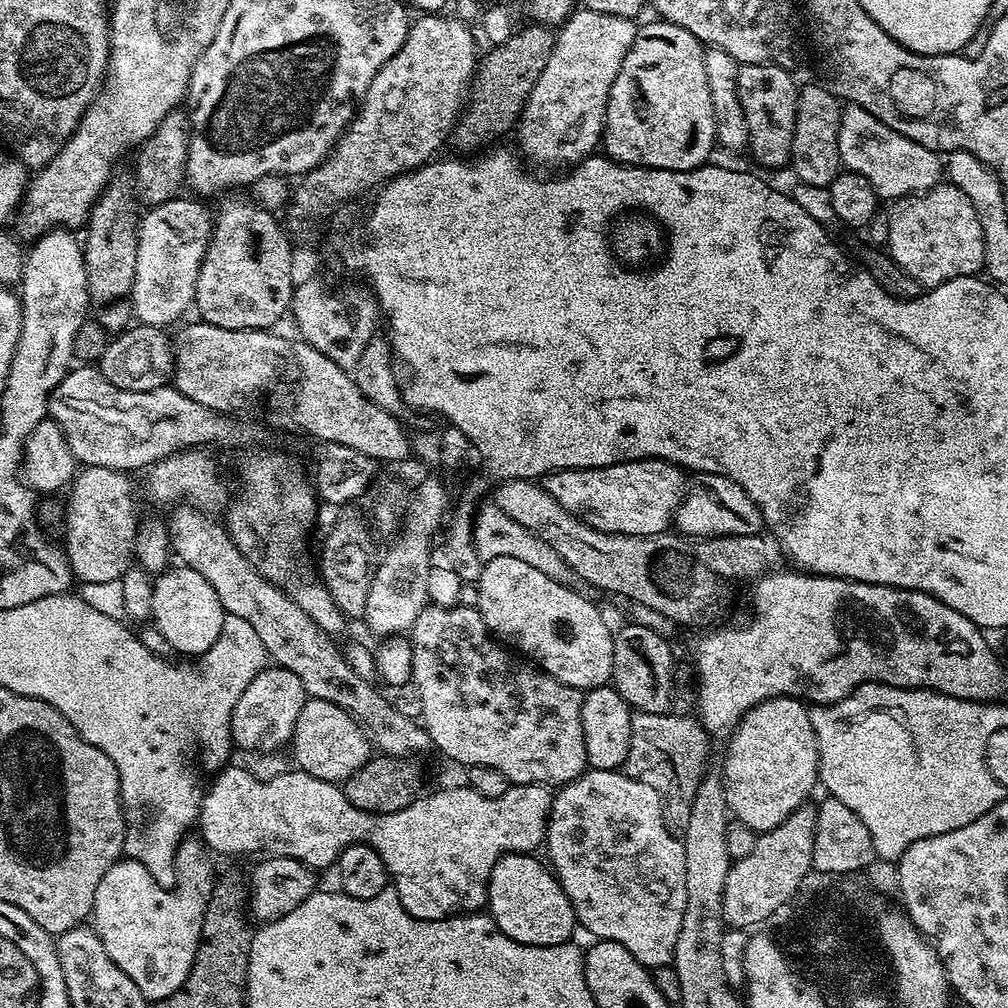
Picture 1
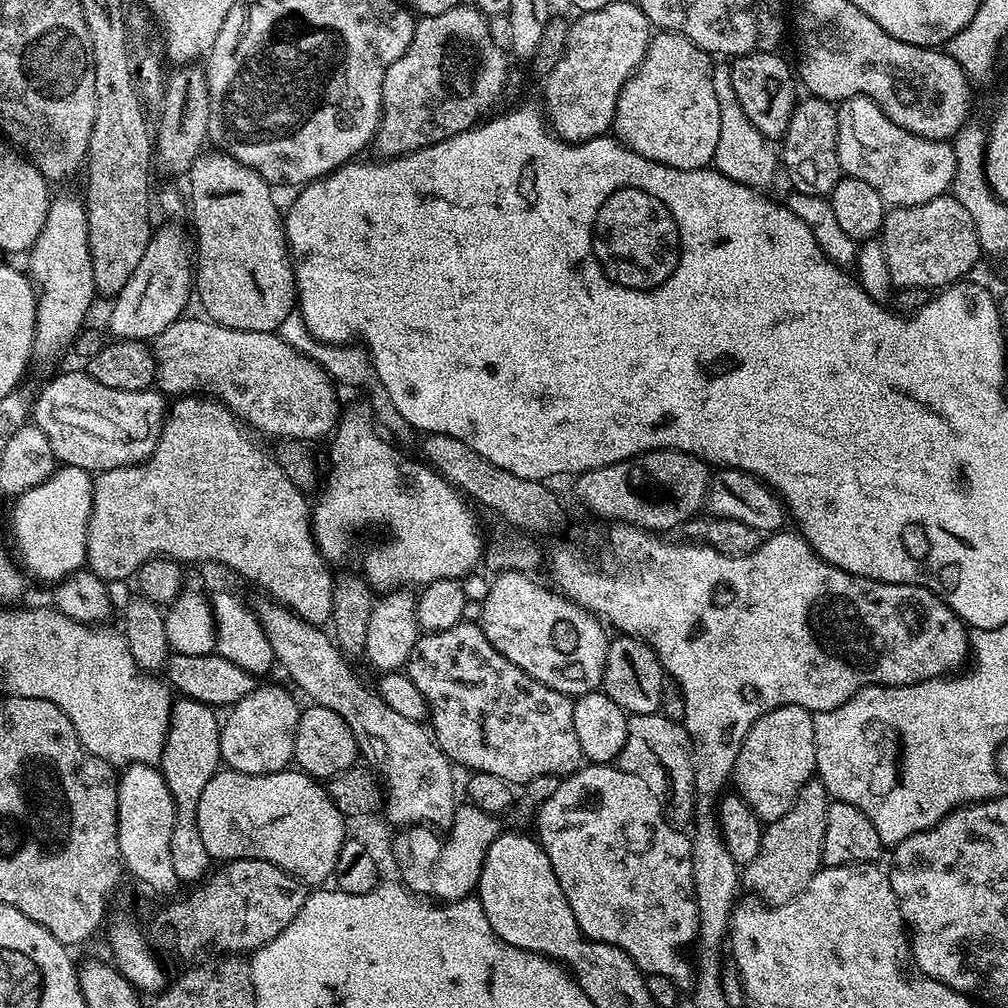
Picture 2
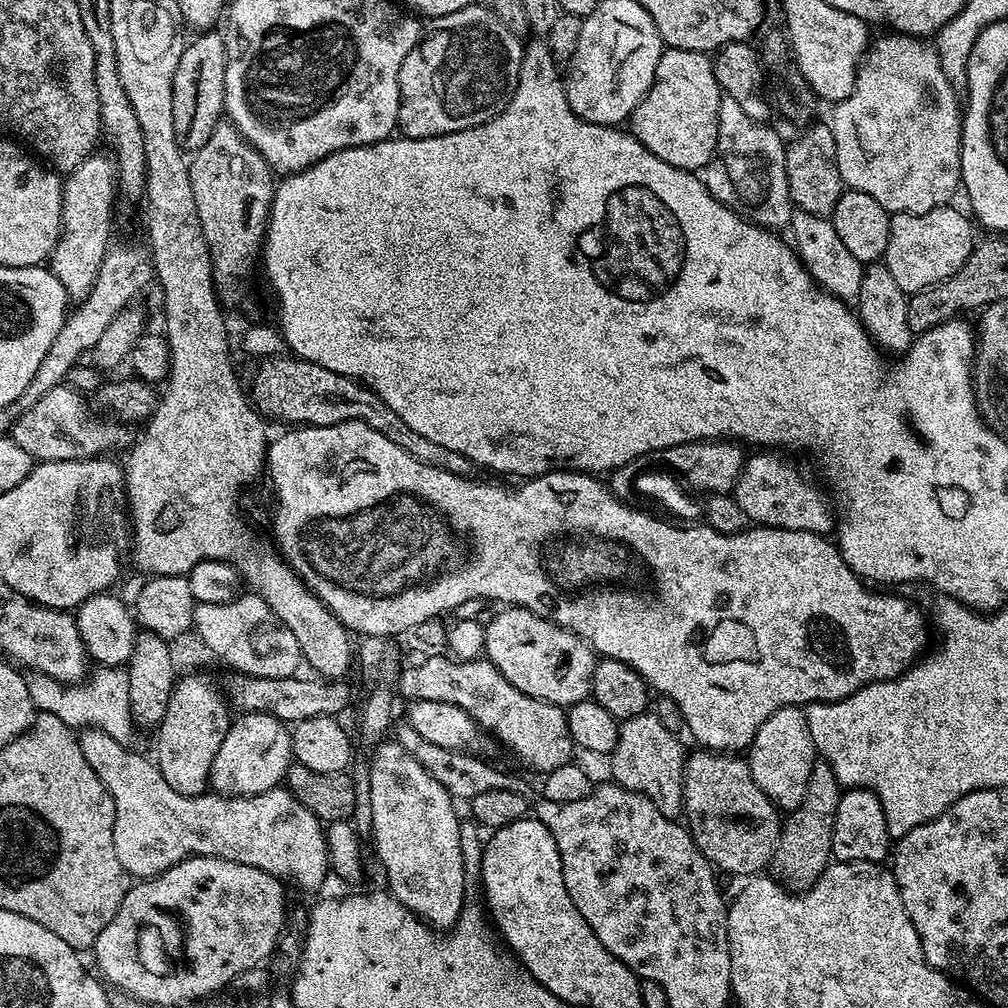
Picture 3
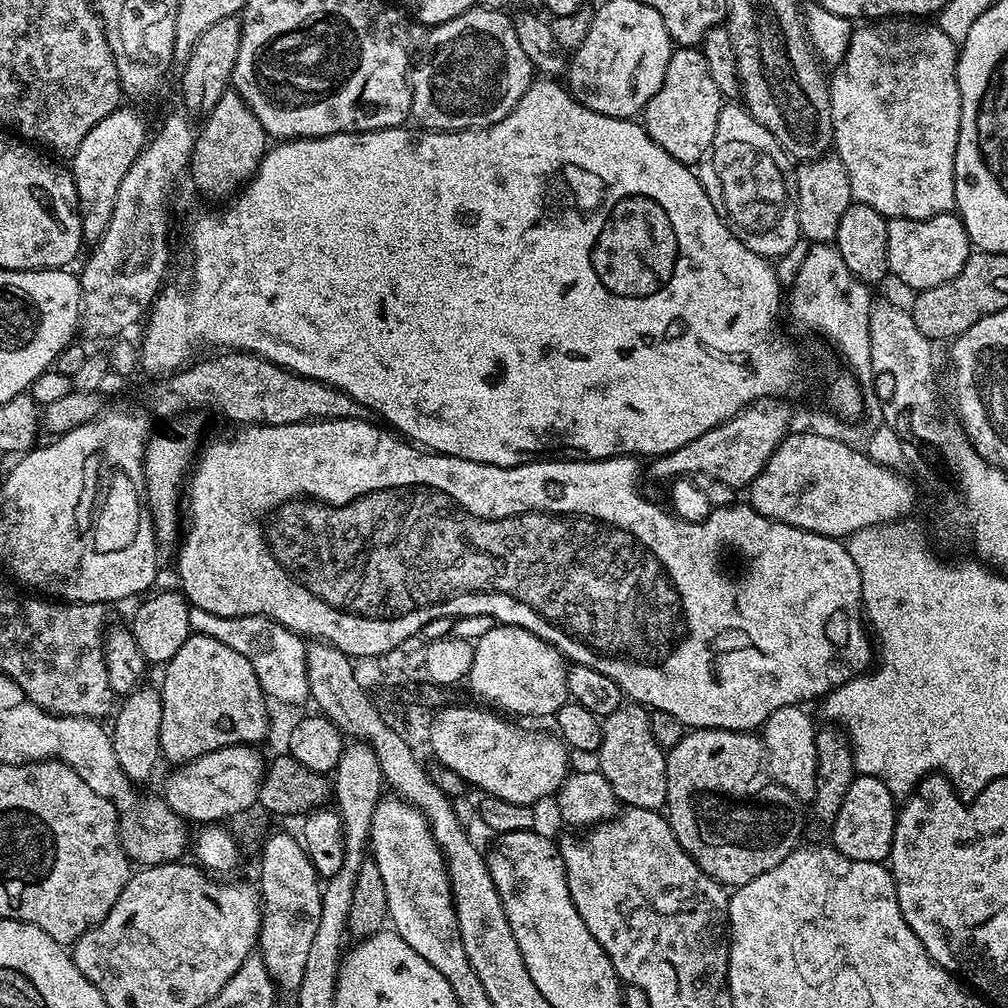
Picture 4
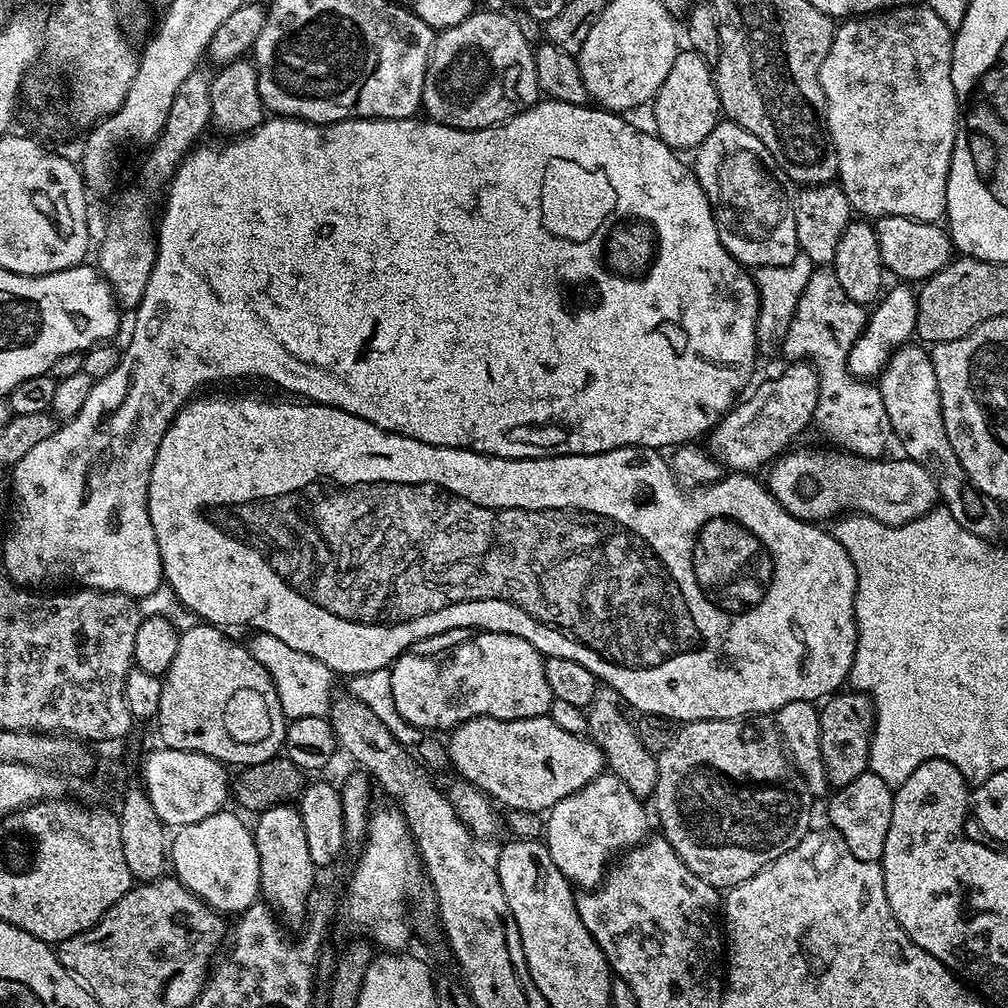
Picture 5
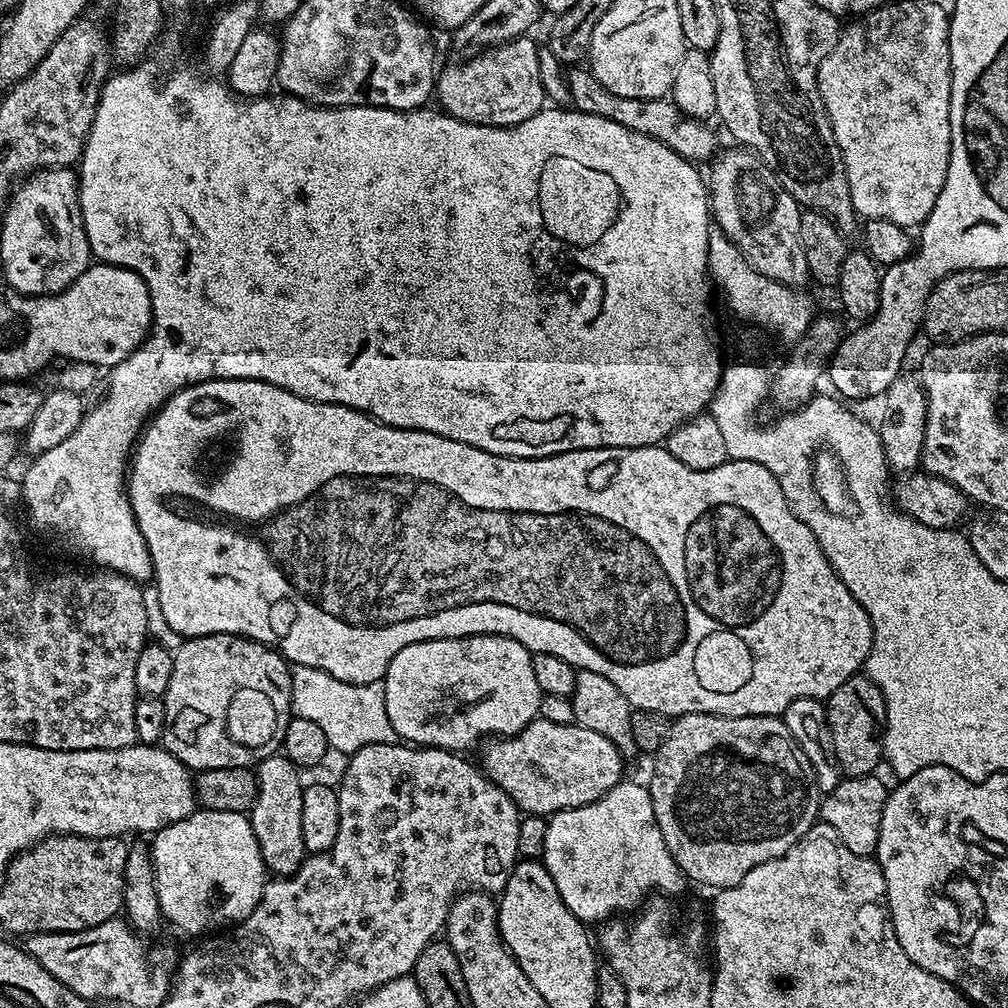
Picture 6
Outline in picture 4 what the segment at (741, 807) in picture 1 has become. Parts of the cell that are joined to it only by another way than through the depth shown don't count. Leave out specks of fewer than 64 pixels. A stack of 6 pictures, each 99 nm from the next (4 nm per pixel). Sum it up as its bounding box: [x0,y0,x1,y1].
[762,704,817,802]

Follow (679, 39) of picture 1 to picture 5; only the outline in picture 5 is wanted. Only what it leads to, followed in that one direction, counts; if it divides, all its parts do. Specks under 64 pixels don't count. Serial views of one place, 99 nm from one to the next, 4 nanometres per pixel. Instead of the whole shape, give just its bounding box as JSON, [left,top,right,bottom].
[650,50,722,148]

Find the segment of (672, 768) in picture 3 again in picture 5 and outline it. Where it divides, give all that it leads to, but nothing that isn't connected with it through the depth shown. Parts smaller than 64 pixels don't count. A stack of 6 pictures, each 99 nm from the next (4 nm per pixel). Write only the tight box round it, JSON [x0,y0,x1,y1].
[586,687,658,797]

